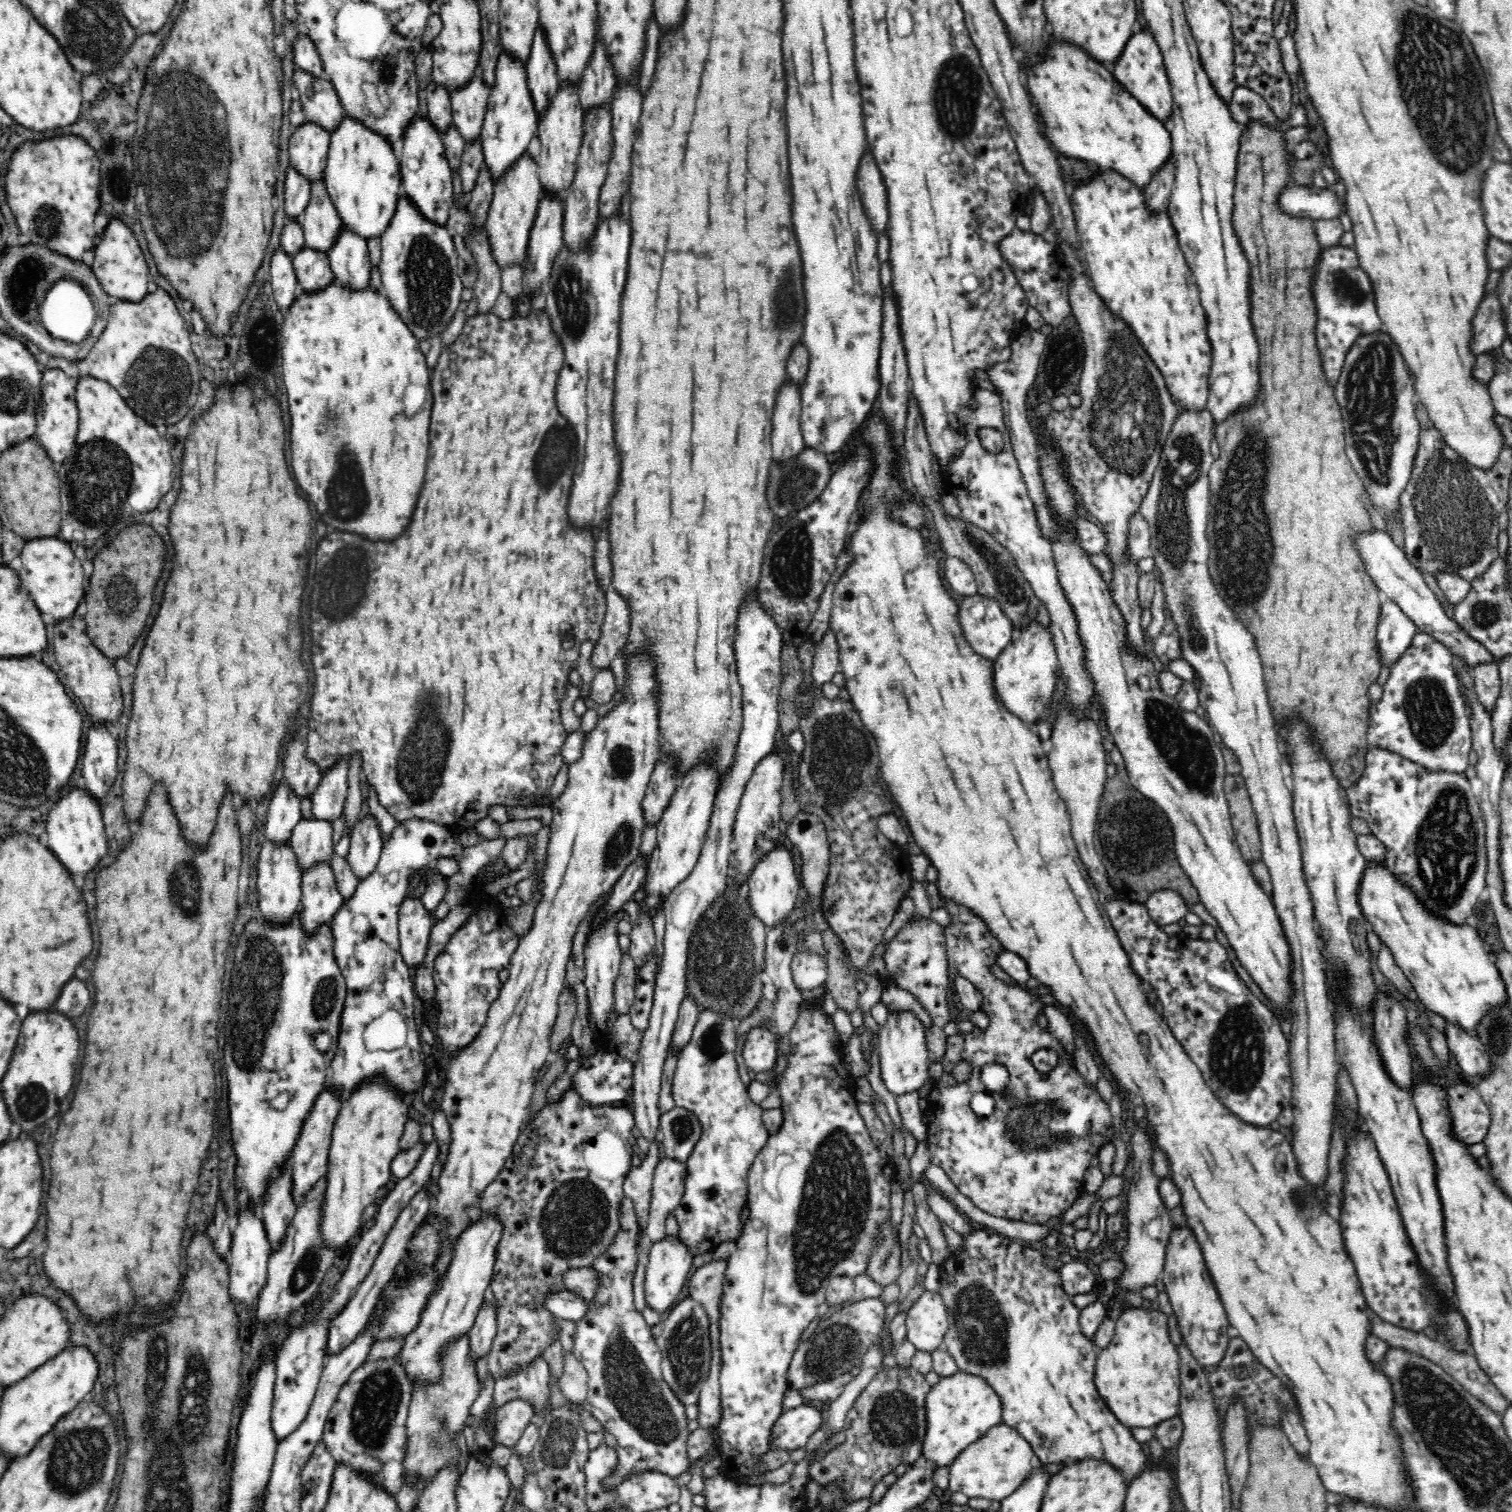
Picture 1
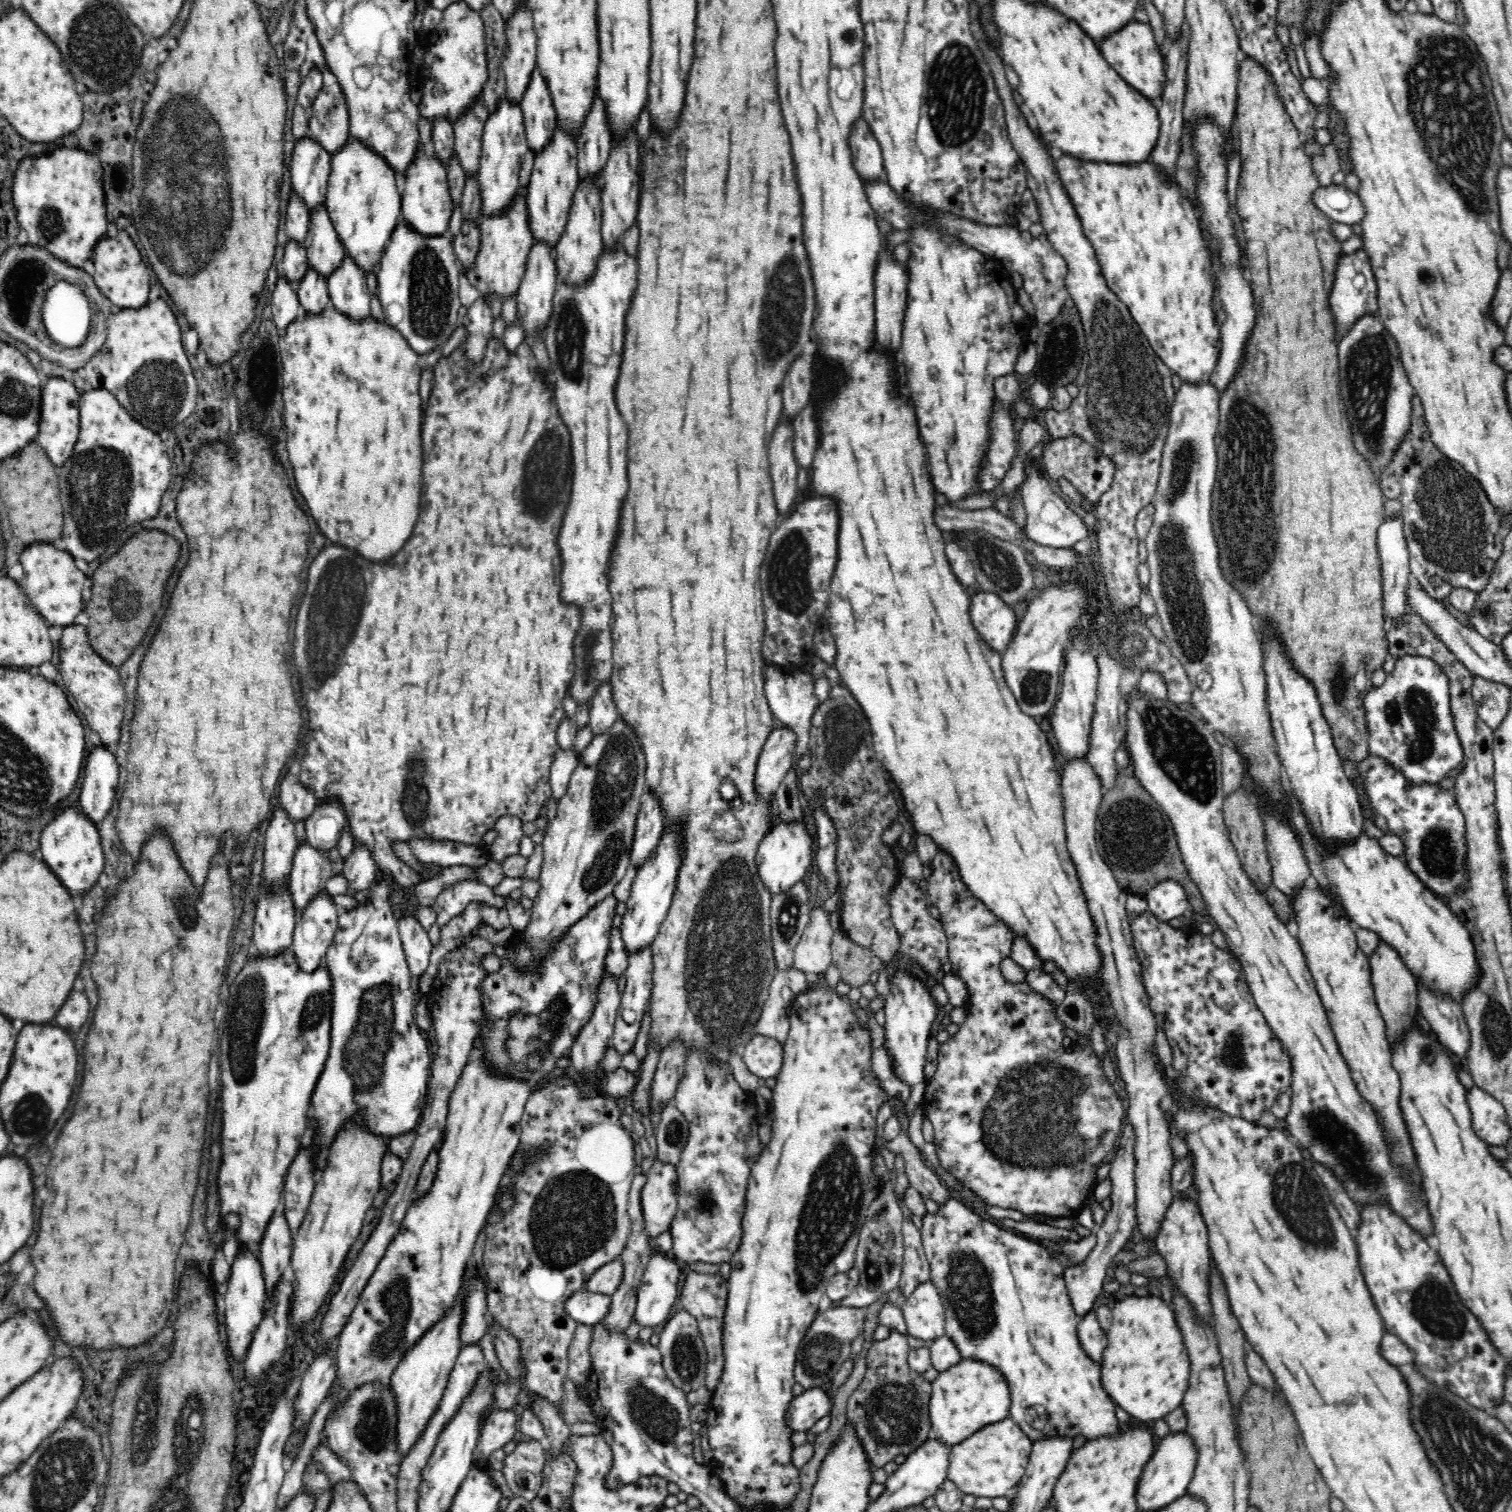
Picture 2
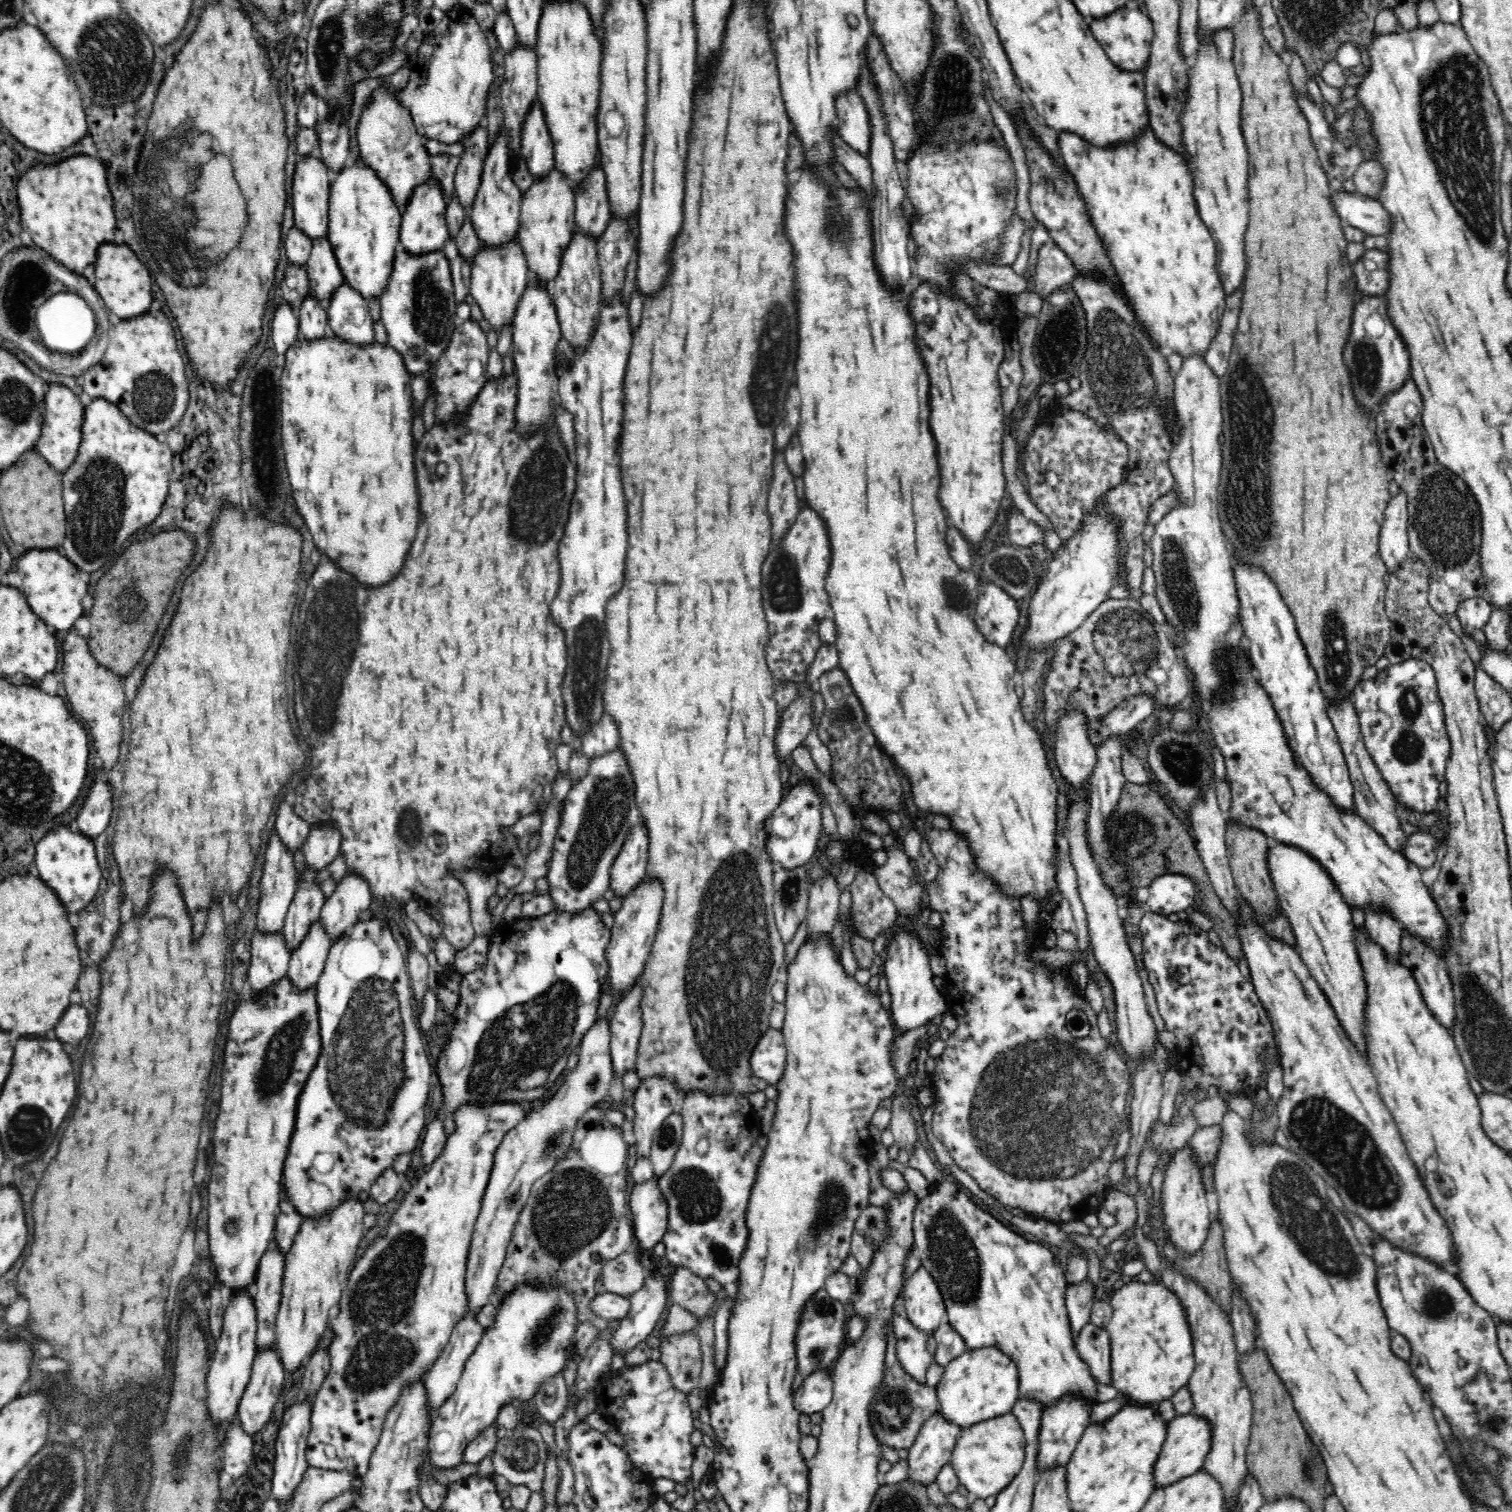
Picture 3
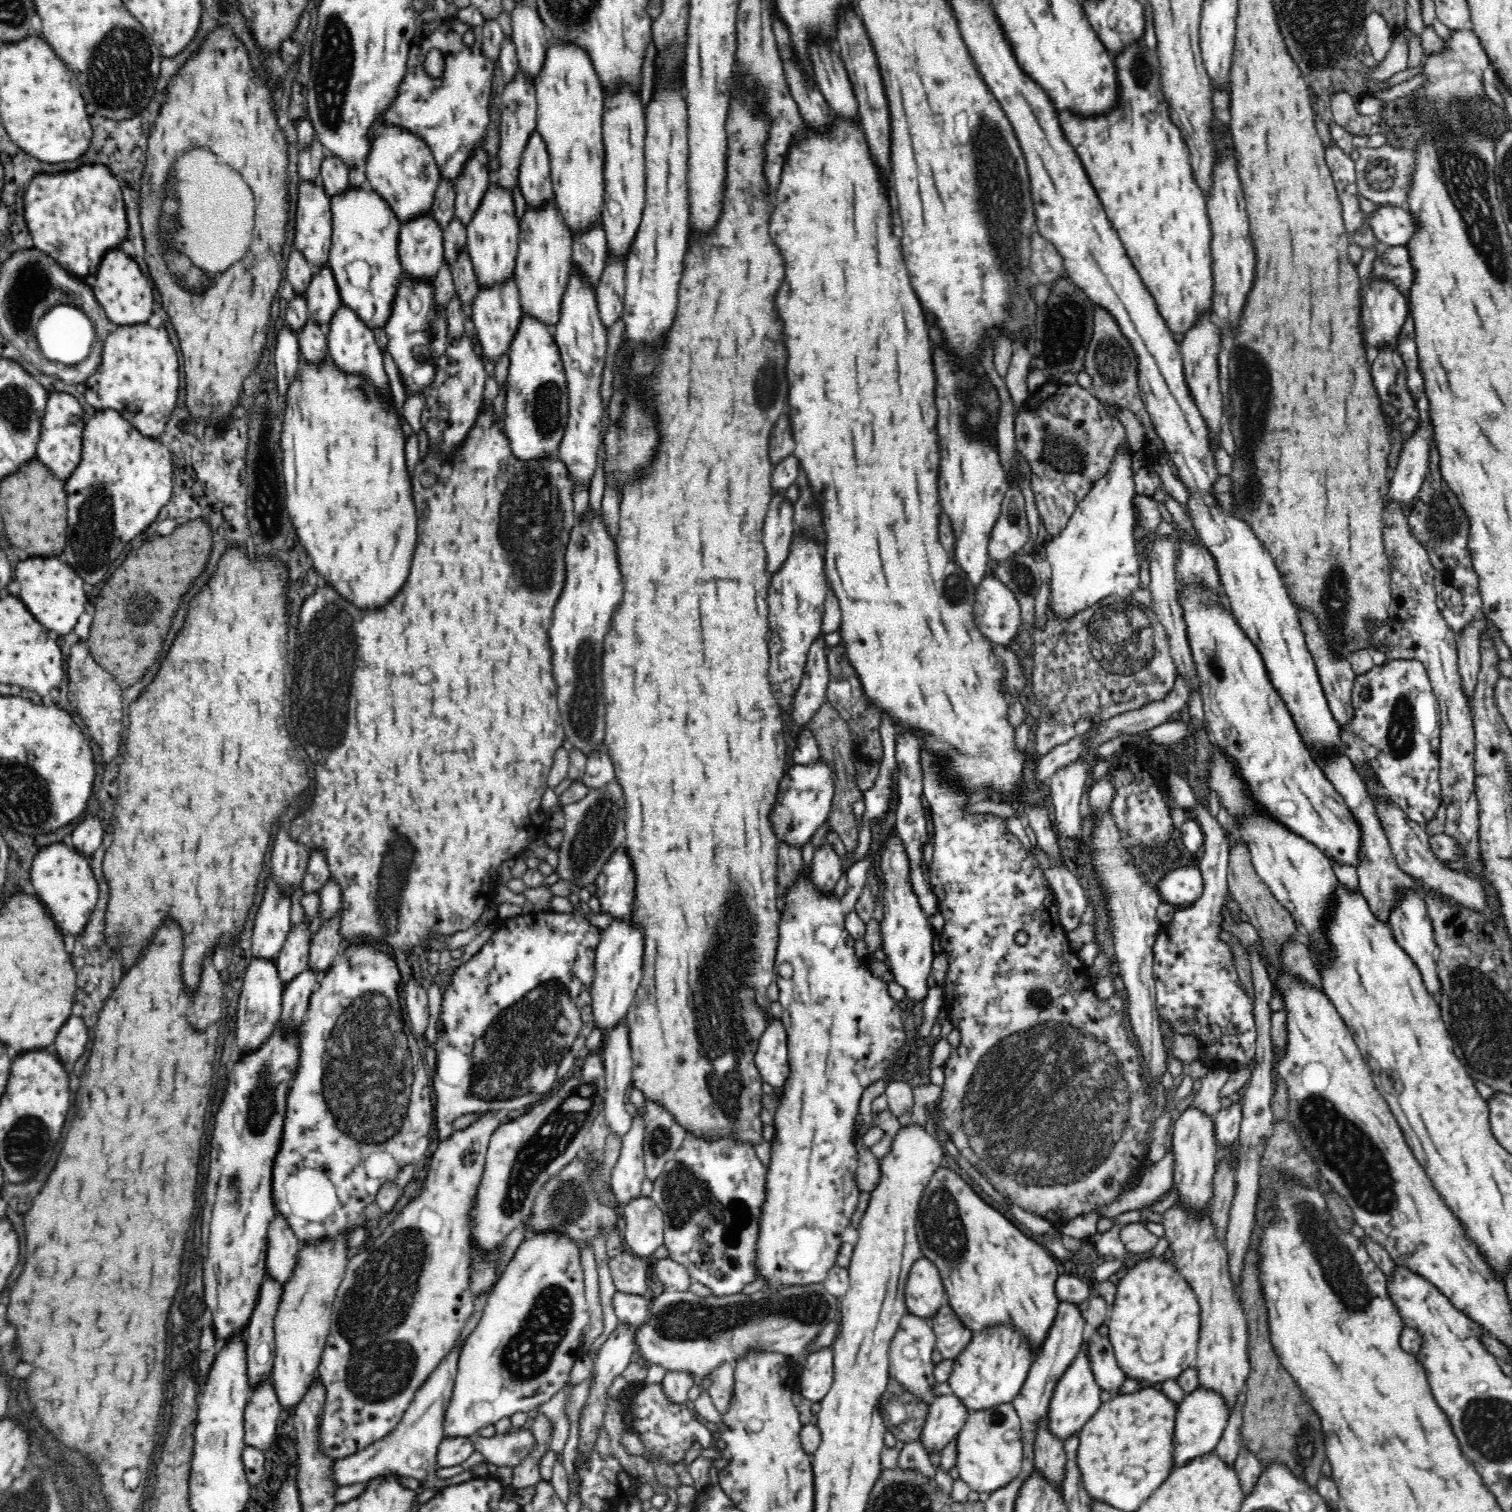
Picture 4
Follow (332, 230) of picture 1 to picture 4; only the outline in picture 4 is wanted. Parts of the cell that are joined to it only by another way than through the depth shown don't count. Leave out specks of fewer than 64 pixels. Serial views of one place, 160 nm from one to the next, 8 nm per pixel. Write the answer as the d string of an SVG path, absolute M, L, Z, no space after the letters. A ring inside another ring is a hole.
M322 264L315 268L310 284L305 290L310 318L326 327L332 314L342 303L334 273L329 264Z

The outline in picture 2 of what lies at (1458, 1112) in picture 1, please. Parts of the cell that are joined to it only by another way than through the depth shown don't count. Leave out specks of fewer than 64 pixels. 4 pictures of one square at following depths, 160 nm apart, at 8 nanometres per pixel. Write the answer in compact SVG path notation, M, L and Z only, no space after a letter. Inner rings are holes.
M1476 1086L1466 1090L1466 1103L1470 1109L1472 1131L1485 1143L1502 1146L1508 1139L1504 1105Z

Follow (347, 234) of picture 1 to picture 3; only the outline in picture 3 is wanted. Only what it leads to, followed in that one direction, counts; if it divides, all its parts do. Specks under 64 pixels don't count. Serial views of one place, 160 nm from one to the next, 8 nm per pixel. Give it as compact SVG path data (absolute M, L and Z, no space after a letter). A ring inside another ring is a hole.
M345 280L334 290L326 305L329 327L348 342L372 342L372 316L366 298Z

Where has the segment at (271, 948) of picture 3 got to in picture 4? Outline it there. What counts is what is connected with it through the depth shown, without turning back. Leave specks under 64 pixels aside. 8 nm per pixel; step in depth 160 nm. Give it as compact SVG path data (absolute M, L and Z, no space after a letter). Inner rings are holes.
M253 957L247 969L239 996L237 1018L234 1020L236 1027L237 1045L239 1054L252 1052L262 1042L268 1040L268 1036L274 1032L274 1026L281 1018L281 1007L285 984L280 979L276 960L262 957Z

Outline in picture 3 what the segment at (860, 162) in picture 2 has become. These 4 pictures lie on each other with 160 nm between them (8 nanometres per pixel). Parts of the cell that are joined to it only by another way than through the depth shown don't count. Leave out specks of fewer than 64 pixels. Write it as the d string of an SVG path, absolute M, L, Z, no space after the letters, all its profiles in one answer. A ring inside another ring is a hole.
M850 89L836 102L837 130L844 142L860 155L867 157L871 151L872 125L866 102Z

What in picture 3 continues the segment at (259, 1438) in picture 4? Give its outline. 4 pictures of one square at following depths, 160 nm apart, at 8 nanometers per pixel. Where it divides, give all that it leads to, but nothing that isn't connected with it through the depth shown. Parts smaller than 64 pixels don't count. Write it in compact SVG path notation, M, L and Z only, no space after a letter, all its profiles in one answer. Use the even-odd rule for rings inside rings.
M275 1344L257 1348L250 1372L250 1380L246 1384L246 1388L244 1388L244 1392L242 1392L237 1411L238 1423L248 1435L252 1436L263 1430L263 1425L266 1425L266 1422L270 1420L271 1411L273 1410L272 1406L274 1406L275 1402L278 1402L278 1396L280 1396L282 1386L284 1386L285 1375L285 1368L280 1360Z

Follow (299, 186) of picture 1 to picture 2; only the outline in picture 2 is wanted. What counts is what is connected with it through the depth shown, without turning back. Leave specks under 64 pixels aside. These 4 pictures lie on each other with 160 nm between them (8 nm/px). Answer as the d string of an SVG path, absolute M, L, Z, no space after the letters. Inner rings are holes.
M290 186L290 192L288 192L288 204L286 204L282 220L290 238L303 244L302 242L308 234L308 226L310 226L310 208L295 193L293 186Z

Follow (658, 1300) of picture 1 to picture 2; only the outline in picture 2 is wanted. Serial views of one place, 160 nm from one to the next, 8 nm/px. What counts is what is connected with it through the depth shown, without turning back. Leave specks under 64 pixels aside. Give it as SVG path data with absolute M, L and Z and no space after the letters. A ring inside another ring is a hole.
M654 1251L638 1287L634 1317L641 1326L652 1326L656 1330L669 1319L670 1310L678 1300L680 1266L668 1257L667 1252Z

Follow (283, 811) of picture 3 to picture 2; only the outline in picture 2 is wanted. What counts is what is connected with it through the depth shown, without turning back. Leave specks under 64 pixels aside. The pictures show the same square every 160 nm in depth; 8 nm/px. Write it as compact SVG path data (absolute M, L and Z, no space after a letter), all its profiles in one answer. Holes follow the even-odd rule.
M290 769L283 776L278 786L278 800L294 822L306 820L318 802L314 790L301 783L299 778L290 773Z

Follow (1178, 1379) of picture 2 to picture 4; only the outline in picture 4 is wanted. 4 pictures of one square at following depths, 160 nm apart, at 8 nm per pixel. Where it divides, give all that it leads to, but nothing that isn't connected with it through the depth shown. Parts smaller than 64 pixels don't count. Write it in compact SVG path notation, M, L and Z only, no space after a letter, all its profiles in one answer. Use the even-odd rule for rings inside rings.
M1162 1258L1136 1263L1117 1284L1111 1316L1106 1322L1108 1337L1126 1378L1158 1387L1194 1367L1200 1334L1200 1305L1190 1285L1174 1265Z

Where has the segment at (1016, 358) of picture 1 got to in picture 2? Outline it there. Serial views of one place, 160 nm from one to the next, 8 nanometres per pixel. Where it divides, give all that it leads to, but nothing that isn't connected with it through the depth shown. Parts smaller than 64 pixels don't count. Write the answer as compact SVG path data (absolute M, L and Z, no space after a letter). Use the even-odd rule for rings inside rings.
M1032 457L1027 459L1024 472L1025 480L1021 485L1021 497L1026 510L1024 528L1028 533L1028 538L1052 548L1073 548L1077 542L1089 537L1088 526L1056 494L1056 490L1051 488L1051 480L1046 478L1046 474L1040 470Z

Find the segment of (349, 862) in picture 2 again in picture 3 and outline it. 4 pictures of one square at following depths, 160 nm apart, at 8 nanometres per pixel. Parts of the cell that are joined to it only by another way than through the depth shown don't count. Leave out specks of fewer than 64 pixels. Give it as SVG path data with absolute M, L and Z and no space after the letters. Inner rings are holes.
M347 872L338 882L336 890L326 899L321 910L319 921L324 925L326 933L332 936L332 941L340 938L343 933L349 932L350 926L358 921L358 914L370 909L372 893L369 881L355 872Z

